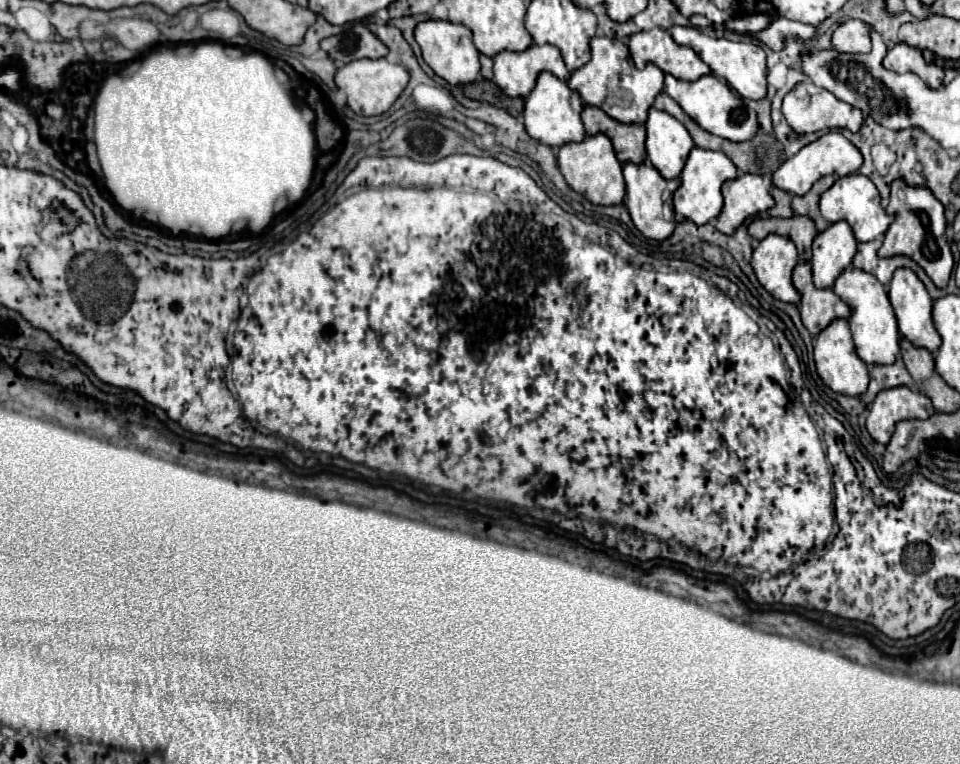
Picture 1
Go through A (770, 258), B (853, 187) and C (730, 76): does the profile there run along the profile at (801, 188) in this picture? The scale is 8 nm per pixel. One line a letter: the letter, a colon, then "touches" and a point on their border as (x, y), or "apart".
A: apart
B: touches (847, 174)
C: apart

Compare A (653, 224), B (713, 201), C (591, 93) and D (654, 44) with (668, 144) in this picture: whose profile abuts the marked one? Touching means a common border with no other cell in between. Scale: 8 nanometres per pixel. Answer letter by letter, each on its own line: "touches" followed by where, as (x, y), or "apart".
A: touches (656, 169)
B: touches (685, 160)
C: touches (647, 114)
D: apart

